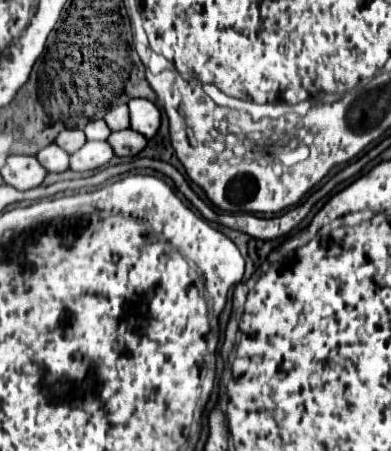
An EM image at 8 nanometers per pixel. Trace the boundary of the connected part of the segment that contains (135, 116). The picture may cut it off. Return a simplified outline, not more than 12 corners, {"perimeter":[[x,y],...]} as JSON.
{"perimeter":[[148,99],[128,101],[130,129],[146,139],[160,127],[160,111]]}

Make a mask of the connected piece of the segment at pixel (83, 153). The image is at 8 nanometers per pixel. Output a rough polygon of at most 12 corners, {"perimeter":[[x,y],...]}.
{"perimeter":[[86,141],[70,155],[72,171],[94,171],[114,157],[106,141]]}

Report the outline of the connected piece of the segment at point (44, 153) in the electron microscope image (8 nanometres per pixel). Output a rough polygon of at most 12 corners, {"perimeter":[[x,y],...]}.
{"perimeter":[[56,143],[36,153],[46,171],[60,173],[68,169],[68,153]]}

